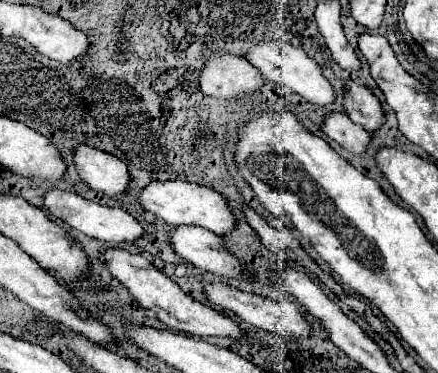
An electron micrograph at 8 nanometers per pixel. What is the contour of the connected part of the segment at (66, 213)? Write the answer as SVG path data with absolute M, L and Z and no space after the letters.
M51 189L45 193L43 197L43 203L45 207L49 209L49 213L61 221L65 221L67 225L71 225L73 229L89 235L89 237L95 237L95 239L101 239L101 241L107 241L107 243L121 243L121 241L135 241L143 235L143 227L127 213L123 211L121 207L107 207L107 205L99 205L95 201L89 201L85 197L81 197L79 193L75 191L63 191L63 189Z

